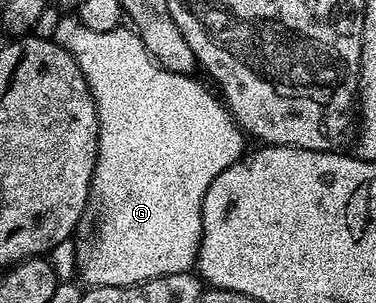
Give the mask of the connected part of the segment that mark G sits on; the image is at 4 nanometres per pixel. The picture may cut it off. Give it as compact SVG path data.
M64 16L56 22L56 27L50 31L52 41L56 42L70 52L74 64L82 72L86 84L93 89L92 98L96 102L96 115L98 116L98 148L96 149L96 167L92 173L92 191L88 193L87 213L92 214L92 235L84 238L76 246L76 266L80 269L79 281L85 287L94 286L137 286L146 280L154 280L158 276L170 276L171 274L186 274L195 267L196 254L200 250L200 237L202 236L202 204L210 184L226 168L230 168L235 162L240 161L245 153L244 141L246 135L236 124L236 119L228 113L227 106L215 93L212 94L199 82L199 77L190 74L175 74L166 68L162 68L148 55L146 48L141 46L140 39L135 37L133 31L128 28L112 30L111 32L93 32L80 22L79 17Z

